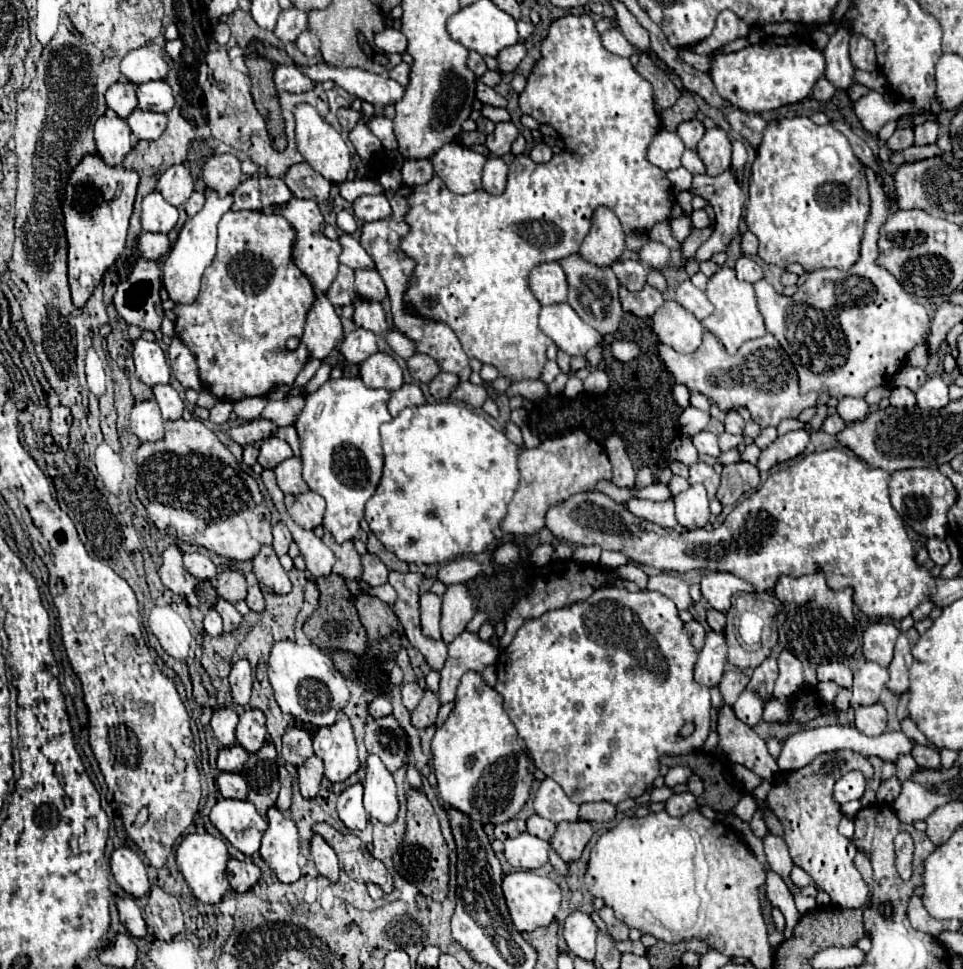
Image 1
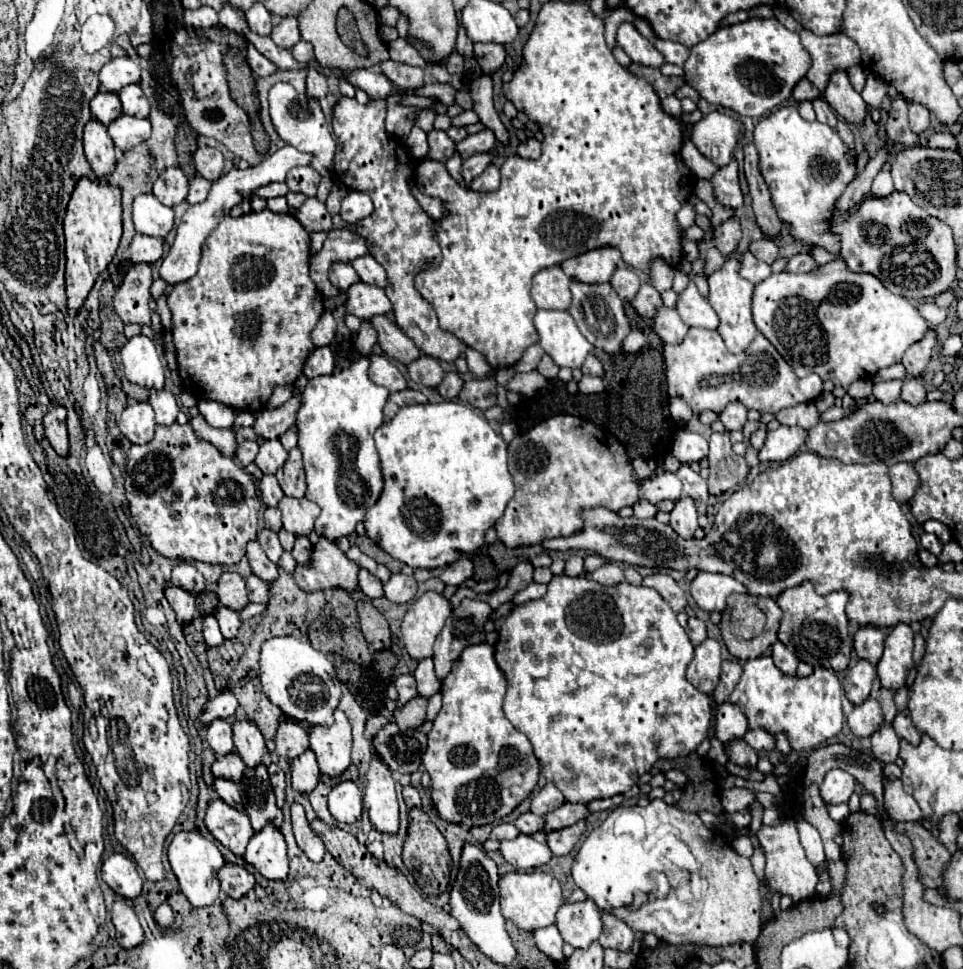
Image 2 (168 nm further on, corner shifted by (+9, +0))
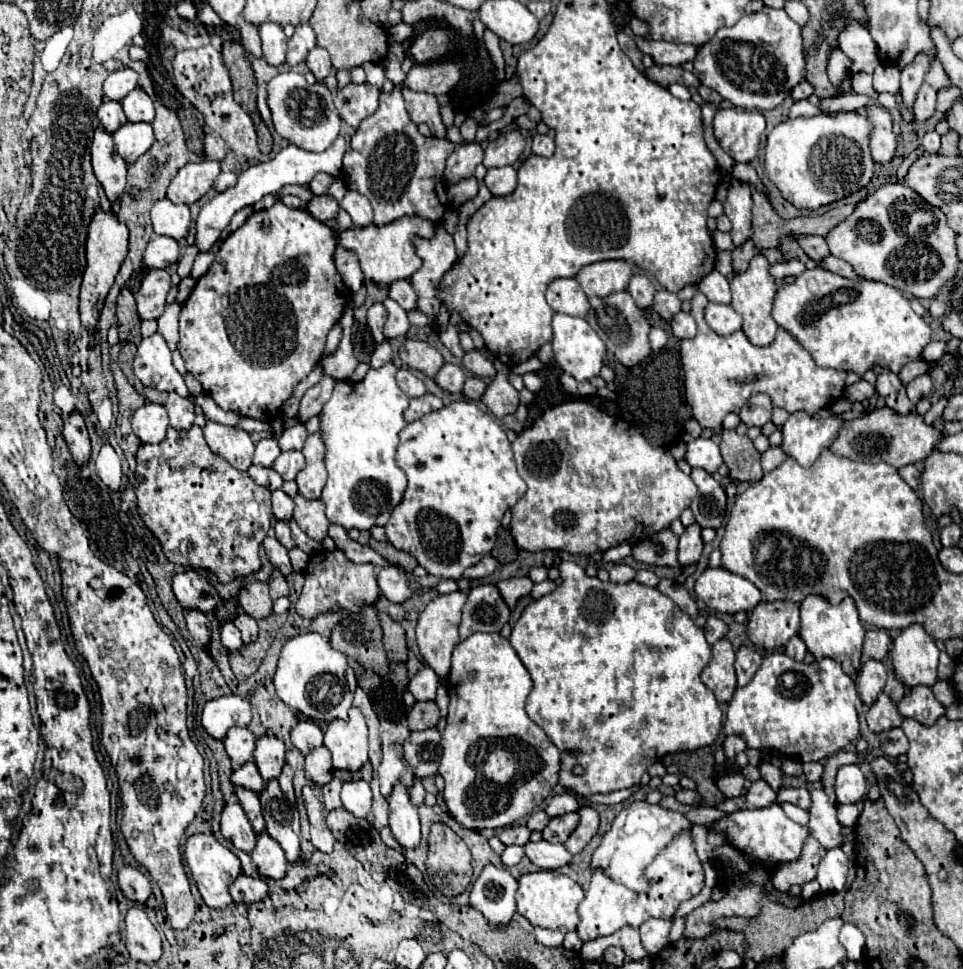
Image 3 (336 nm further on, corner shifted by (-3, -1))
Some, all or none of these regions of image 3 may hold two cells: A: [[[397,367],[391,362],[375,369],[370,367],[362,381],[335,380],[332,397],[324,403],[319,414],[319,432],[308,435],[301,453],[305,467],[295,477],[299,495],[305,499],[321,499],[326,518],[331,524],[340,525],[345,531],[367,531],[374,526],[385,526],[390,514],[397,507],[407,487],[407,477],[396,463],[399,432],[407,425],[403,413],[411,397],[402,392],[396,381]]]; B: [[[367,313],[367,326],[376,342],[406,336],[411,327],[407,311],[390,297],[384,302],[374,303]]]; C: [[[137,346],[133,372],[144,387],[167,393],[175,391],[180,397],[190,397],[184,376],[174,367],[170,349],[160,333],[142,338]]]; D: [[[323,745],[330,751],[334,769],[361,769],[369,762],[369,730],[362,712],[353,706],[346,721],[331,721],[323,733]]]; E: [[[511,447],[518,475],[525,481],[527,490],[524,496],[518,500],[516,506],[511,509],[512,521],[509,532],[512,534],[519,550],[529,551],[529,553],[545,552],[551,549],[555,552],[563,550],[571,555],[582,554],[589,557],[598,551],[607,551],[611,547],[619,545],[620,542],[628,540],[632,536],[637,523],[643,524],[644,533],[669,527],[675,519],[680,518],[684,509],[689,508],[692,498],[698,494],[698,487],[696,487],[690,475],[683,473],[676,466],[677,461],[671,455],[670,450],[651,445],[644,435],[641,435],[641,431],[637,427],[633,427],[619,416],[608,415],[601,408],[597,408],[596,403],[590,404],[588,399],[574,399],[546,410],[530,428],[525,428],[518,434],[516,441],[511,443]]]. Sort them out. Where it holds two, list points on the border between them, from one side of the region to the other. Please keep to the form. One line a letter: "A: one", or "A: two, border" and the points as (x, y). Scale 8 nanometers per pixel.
A: two, border (319, 431), (324, 445), (323, 464), (327, 474), (326, 481), (321, 488), (320, 498)
B: two, border (383, 302), (387, 311), (387, 318), (382, 327), (385, 339)
C: one
D: one
E: one

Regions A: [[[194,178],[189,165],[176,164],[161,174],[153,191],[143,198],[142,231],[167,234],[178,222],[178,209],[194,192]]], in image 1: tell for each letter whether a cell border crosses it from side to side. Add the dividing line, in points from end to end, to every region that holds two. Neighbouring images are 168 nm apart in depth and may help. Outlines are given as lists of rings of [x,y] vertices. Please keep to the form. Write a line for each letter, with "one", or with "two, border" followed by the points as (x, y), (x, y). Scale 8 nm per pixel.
A: two, border (156, 191), (167, 200), (178, 208)

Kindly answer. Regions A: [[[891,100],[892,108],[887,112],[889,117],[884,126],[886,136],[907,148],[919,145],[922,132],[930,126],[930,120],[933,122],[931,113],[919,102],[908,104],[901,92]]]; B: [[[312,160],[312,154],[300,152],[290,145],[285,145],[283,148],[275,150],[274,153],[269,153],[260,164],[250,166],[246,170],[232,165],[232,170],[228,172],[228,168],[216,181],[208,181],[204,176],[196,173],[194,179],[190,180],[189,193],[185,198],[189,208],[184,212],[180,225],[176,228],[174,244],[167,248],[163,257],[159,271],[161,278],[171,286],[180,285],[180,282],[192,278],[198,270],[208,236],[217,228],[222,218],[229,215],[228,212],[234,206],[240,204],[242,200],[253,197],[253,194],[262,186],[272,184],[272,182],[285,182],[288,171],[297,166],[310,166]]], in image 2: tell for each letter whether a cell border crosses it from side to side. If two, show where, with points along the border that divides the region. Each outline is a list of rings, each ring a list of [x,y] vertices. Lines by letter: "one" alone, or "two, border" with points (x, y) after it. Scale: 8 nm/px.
A: two, border (909, 104), (907, 106), (909, 127), (920, 136)
B: two, border (213, 181), (205, 198), (202, 201), (189, 205)

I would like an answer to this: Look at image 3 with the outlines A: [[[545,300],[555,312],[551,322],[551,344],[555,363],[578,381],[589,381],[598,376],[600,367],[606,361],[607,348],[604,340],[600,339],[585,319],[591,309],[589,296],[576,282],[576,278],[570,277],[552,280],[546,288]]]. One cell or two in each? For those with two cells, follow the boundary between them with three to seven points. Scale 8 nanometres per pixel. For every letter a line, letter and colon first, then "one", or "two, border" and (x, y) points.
A: two, border (555, 313), (562, 312), (584, 318)

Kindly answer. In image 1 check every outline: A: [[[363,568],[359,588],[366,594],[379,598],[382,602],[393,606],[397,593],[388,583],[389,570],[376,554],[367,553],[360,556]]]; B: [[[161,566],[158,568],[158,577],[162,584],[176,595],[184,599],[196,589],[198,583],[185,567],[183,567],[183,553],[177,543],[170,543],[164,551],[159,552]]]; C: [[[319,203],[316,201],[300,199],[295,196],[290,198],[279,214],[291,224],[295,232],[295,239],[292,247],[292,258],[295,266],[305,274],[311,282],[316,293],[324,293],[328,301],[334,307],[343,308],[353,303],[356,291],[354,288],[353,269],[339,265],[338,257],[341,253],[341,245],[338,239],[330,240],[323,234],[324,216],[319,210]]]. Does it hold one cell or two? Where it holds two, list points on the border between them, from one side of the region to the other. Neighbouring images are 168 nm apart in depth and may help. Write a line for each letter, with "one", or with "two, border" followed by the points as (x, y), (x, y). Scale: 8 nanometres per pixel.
A: two, border (359, 579), (369, 585), (387, 583)
B: one
C: two, border (339, 265), (336, 275), (325, 290), (325, 293)

